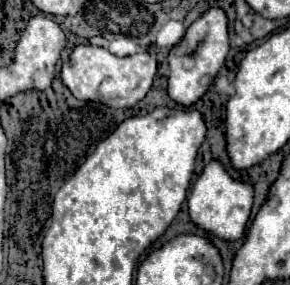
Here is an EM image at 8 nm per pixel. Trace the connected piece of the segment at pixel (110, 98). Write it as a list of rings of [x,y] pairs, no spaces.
[[[78,45],[62,65],[62,81],[80,101],[98,101],[108,107],[128,109],[146,97],[156,75],[156,59],[142,51],[128,57],[116,57],[104,47]]]

